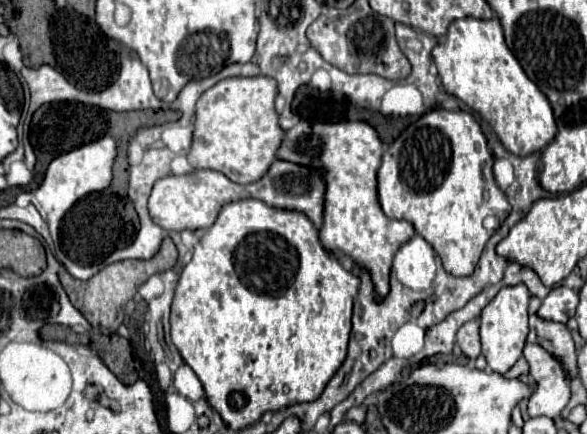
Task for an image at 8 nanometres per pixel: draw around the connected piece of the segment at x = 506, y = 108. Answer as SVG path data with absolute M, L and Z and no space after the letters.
M464 17L450 23L442 43L432 49L432 59L448 95L458 97L486 119L500 137L504 149L514 155L532 155L544 149L556 135L554 113L540 89L526 77L504 43L498 17Z

